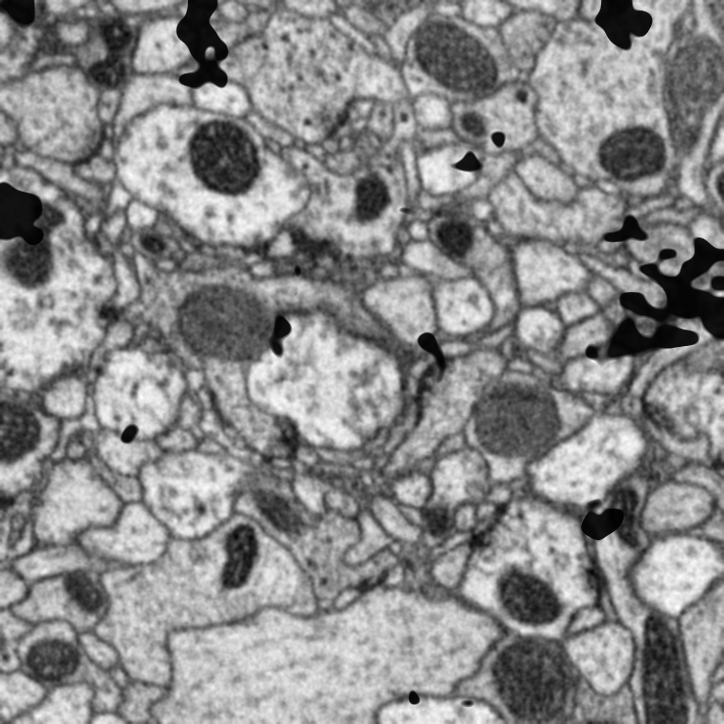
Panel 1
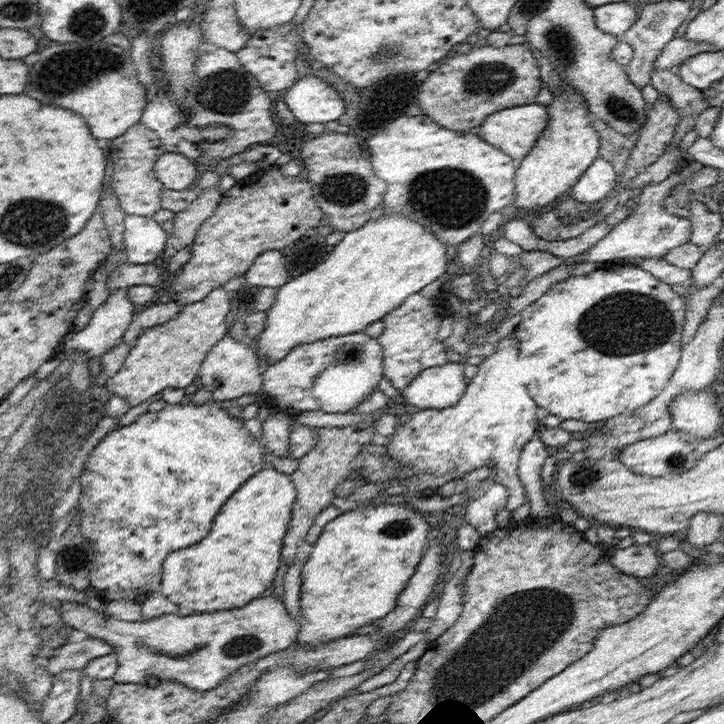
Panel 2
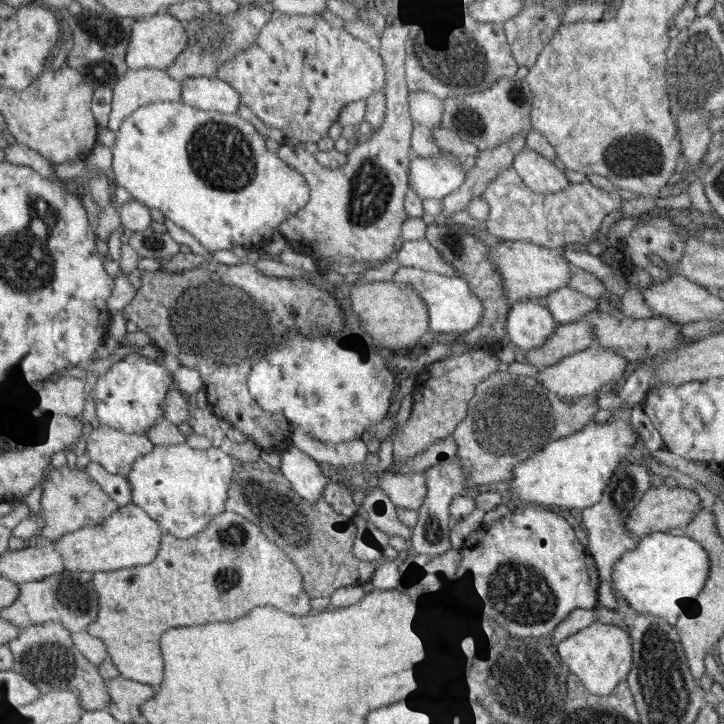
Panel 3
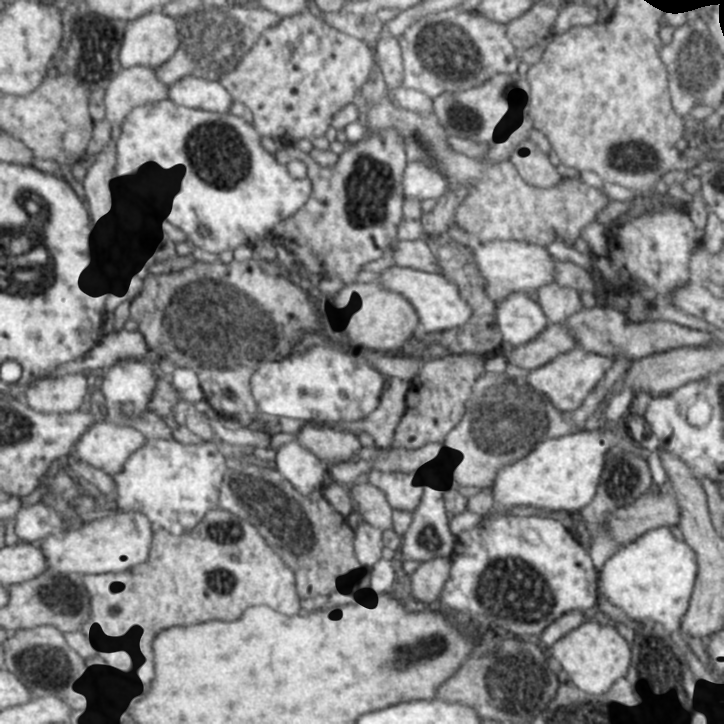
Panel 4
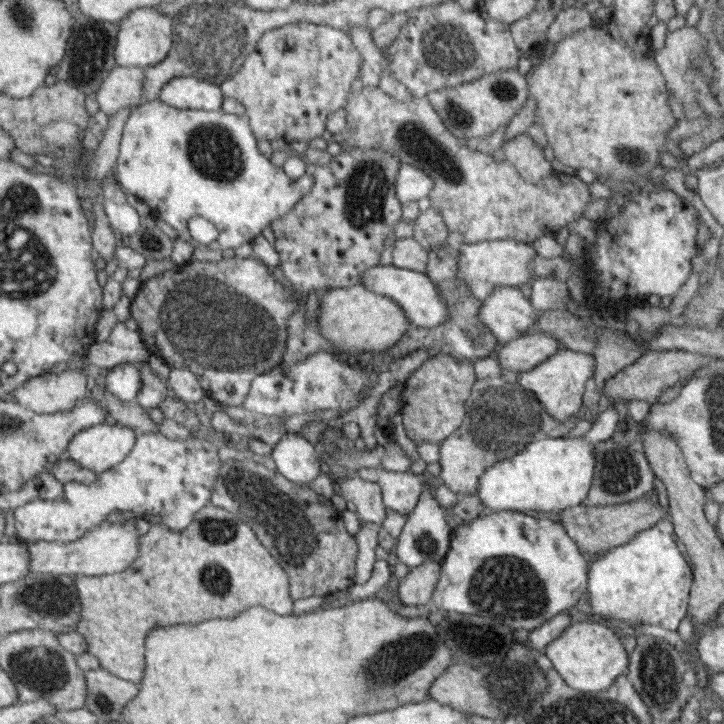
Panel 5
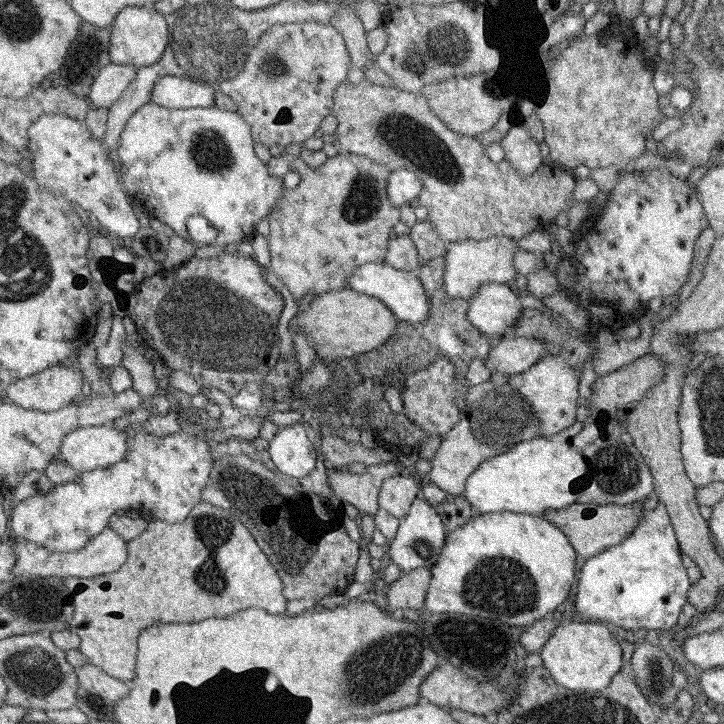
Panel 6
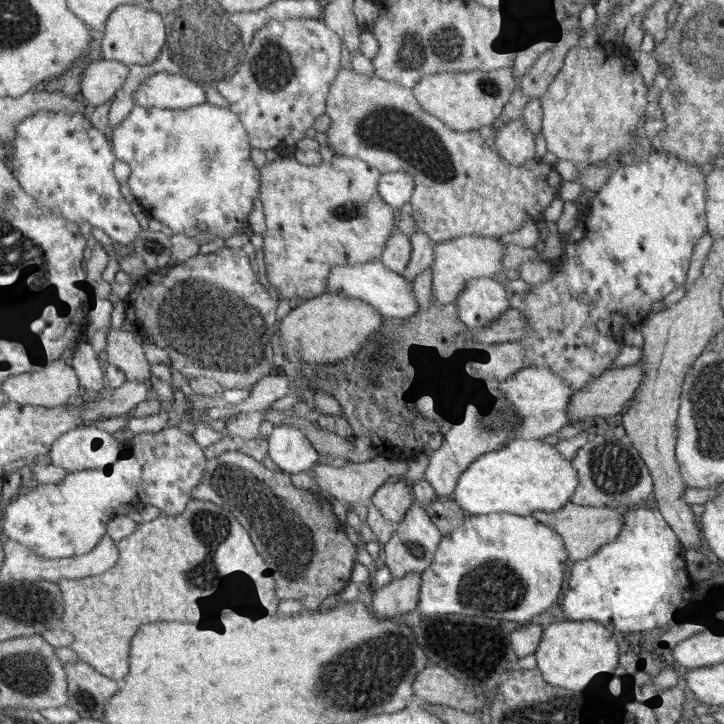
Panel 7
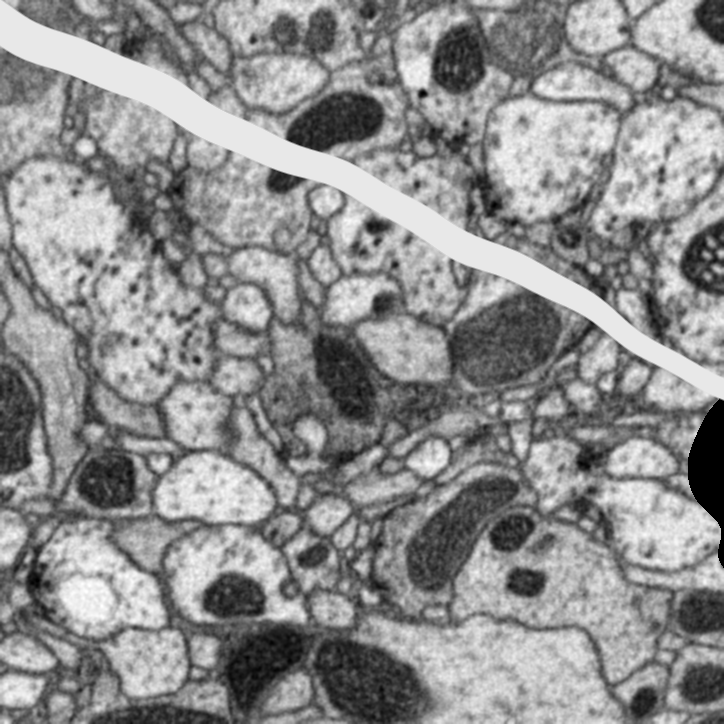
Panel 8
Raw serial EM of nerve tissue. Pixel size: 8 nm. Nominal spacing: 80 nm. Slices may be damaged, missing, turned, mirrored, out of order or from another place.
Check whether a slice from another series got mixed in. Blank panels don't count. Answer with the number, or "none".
2

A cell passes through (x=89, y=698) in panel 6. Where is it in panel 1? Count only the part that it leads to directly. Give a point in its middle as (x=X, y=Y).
(x=139, y=698)

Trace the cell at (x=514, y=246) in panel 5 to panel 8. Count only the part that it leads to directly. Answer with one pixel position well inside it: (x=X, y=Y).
(x=275, y=273)

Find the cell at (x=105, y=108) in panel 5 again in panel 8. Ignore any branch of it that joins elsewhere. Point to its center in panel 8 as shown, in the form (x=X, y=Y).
(x=638, y=73)

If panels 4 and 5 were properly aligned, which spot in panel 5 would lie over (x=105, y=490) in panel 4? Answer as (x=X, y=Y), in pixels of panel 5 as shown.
(x=105, y=490)

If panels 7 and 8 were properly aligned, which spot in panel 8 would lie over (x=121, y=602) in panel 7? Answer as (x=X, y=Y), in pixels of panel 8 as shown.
(x=598, y=609)

